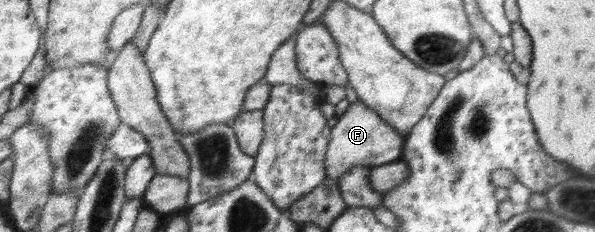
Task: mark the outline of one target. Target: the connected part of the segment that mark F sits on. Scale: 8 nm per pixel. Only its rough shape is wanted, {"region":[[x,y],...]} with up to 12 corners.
{"region":[[361,100],[331,128],[326,175],[398,161],[405,136]]}

